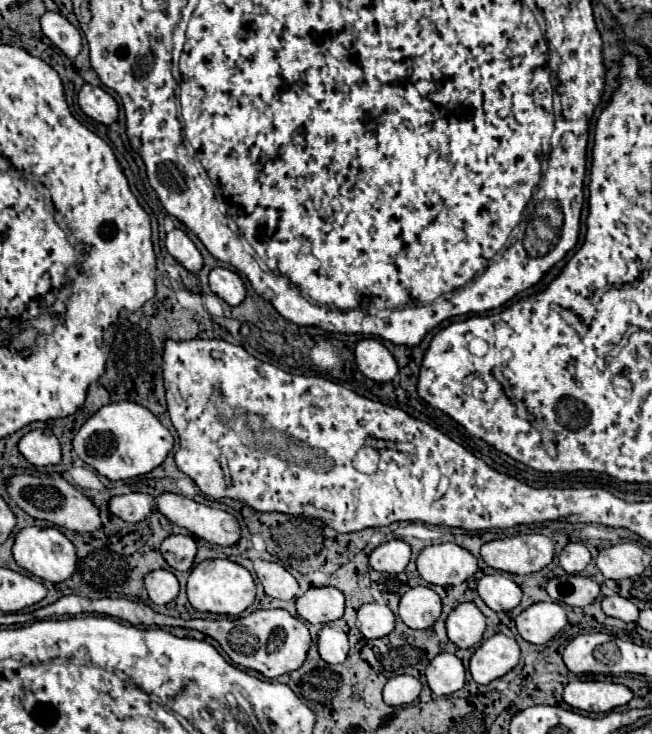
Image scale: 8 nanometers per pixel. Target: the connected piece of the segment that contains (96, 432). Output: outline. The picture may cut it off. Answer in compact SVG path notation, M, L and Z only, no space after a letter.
M113 402L95 412L75 434L77 456L109 480L127 480L157 468L173 448L173 434L143 406L135 402Z

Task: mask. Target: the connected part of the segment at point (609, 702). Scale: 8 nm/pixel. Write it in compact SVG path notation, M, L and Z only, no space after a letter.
M569 682L563 692L563 700L577 710L585 712L611 712L619 706L627 706L633 698L631 688L613 682Z

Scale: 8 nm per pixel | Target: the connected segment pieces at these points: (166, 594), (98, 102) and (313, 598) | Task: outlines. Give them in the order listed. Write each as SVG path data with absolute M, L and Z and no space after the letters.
M153 570L145 576L145 588L153 604L167 604L179 594L179 582L169 570Z
M83 84L81 92L79 92L79 106L81 110L101 122L101 124L113 124L117 120L119 114L119 106L115 102L115 98L111 94L107 94L103 88L99 86L91 86L91 84Z
M333 586L309 588L297 598L297 612L311 624L329 624L343 616L343 594Z

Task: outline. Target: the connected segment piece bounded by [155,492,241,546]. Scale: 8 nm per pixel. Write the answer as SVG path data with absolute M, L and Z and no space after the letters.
M163 492L155 498L155 508L171 522L181 528L187 528L193 536L207 540L209 544L233 546L239 540L237 520L217 508L197 504L179 494Z

